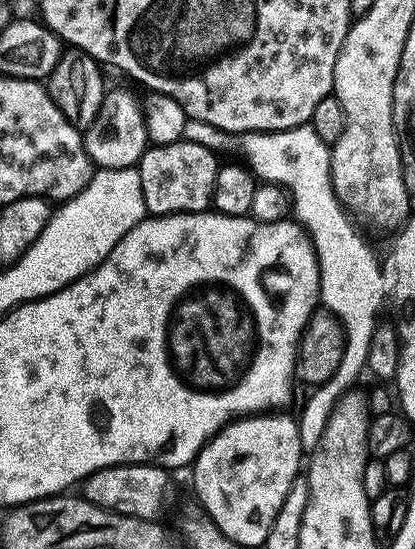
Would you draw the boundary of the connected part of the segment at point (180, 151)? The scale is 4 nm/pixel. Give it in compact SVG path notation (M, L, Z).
M185 139L167 145L151 144L137 163L140 175L140 187L144 191L144 203L147 214L166 217L169 213L204 213L211 208L214 200L214 184L220 161L208 147L192 143Z

